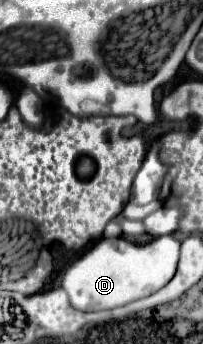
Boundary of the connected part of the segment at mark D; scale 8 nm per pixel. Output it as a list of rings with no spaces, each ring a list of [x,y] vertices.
[[[173,235],[159,237],[147,245],[133,245],[123,237],[101,239],[65,271],[63,289],[71,305],[79,311],[115,309],[149,297],[173,279],[179,261],[179,245]]]

